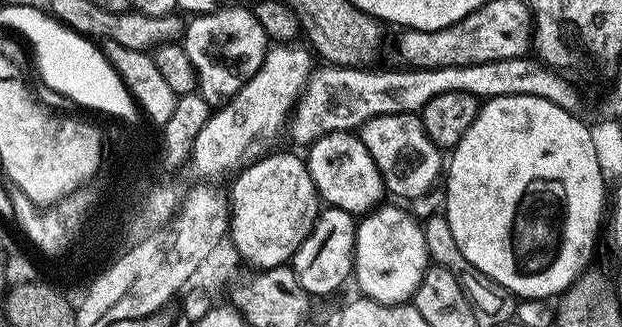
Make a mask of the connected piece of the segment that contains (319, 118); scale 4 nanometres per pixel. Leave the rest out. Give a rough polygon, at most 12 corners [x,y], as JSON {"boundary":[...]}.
{"boundary":[[532,58],[439,69],[321,65],[293,139],[420,113],[439,93],[548,96]]}

